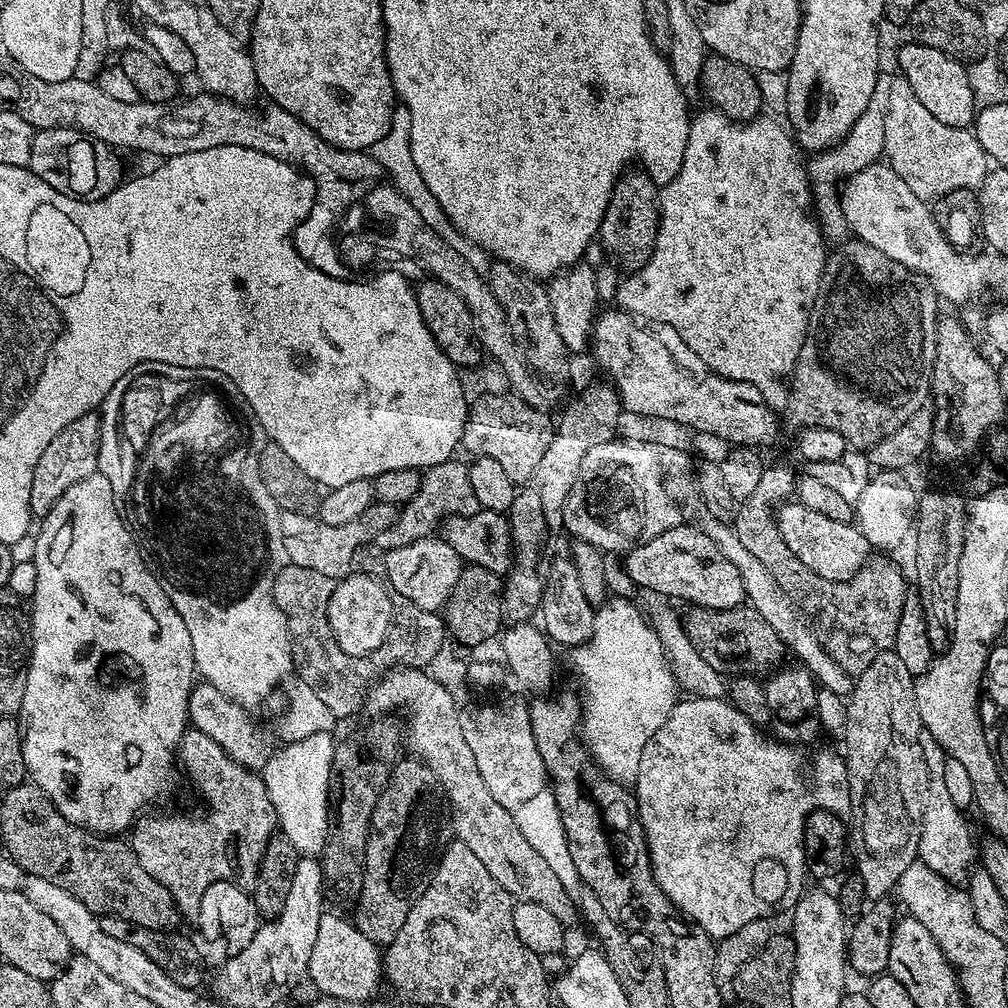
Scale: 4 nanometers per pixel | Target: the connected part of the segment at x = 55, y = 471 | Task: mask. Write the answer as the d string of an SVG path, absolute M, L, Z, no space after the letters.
M88 412L82 418L70 422L66 430L62 430L42 450L42 458L38 458L38 466L34 466L34 478L30 482L30 510L33 517L42 518L74 486L74 482L82 482L82 478L90 478L98 466L98 442L100 441L100 418L96 412Z

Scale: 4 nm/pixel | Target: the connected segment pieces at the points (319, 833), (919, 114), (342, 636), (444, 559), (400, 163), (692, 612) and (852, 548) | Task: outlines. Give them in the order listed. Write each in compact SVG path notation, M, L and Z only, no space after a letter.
M332 732L310 734L310 738L302 738L285 743L284 748L277 747L268 757L267 764L262 769L264 784L268 787L270 798L276 807L278 828L283 836L290 838L290 842L302 854L323 853L324 843L328 837L330 823L330 785L332 783L332 763L337 741Z
M903 78L893 79L890 86L890 110L886 110L883 155L898 178L902 178L902 182L906 182L918 198L929 202L950 194L950 190L979 189L990 171L990 158L982 150L975 131L938 122L938 118L922 106L910 82Z
M353 571L339 581L339 590L333 591L328 603L328 625L332 627L334 638L346 650L346 654L351 656L369 656L374 650L378 650L387 639L394 623L394 603L389 589L383 583L380 584L372 576L367 576L364 572Z
M435 535L422 538L418 542L410 542L410 546L398 546L398 550L387 550L383 553L383 556L384 572L388 575L388 580L386 579L387 587L397 597L400 595L401 601L420 607L422 611L440 612L447 604L454 586L458 586L458 578L462 567L460 555L456 553L454 546L450 546L444 539L437 538Z
M397 103L394 114L391 116L390 130L378 138L368 149L372 157L384 169L391 183L399 189L404 197L410 202L412 209L419 214L419 218L423 221L425 227L434 229L444 241L454 246L454 250L465 258L470 266L477 272L480 270L480 264L476 264L476 260L472 260L472 256L476 256L476 252L480 252L480 256L485 253L484 248L478 246L476 242L472 242L470 238L462 235L458 229L453 226L442 206L439 205L437 198L431 193L426 186L426 182L422 181L422 174L419 173L414 163L413 154L410 153L410 112L404 104Z
M692 606L687 609L686 629L687 634L692 640L693 646L700 652L703 659L710 666L719 669L721 667L720 656L728 664L733 664L740 674L763 674L771 673L773 670L781 667L784 654L786 655L785 644L751 606L741 606L739 608L702 608Z
M784 502L775 509L782 540L804 566L831 580L849 580L870 559L870 545L855 523L834 522L799 502Z

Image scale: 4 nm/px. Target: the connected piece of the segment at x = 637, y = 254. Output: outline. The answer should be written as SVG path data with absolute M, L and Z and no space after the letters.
M625 170L616 179L606 214L600 223L598 244L609 252L621 269L638 270L648 261L656 245L656 232L660 228L660 198L658 185L643 170Z

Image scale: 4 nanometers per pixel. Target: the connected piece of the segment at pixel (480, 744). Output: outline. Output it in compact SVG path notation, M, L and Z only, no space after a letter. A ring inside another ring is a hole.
M500 700L497 704L480 704L477 708L465 711L462 716L462 734L466 734L466 742L474 754L474 762L478 762L478 771L482 773L482 782L494 794L494 802L502 802L509 810L522 806L546 788L550 773L538 748L534 726L530 722L530 704L524 700Z

